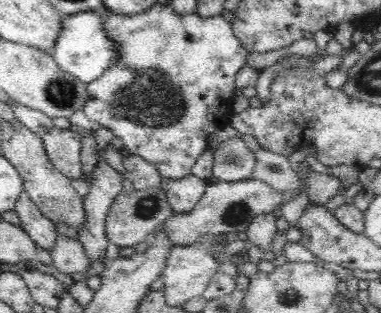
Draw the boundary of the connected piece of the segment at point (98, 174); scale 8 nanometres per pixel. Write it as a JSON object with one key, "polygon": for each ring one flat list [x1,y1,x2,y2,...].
{"polygon":[[101,127,96,132,95,141,98,144,100,161,90,175,90,191,87,196,83,196,85,223,81,225,81,229,78,231,78,240,81,242,90,263,102,263,101,259,105,257,105,251,107,251,107,245,109,243,109,238,105,235,107,213,109,213,113,201,122,193,123,180,125,178,121,175,121,172,117,171,114,167,111,167,103,160,103,151,107,149,114,134,105,127]]}

